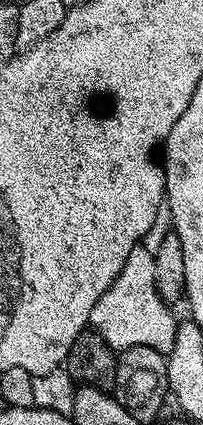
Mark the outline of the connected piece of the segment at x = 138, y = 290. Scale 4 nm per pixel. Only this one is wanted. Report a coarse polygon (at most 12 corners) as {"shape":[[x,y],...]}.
{"shape":[[156,255],[126,256],[90,326],[114,351],[166,356],[178,318],[158,292]]}

